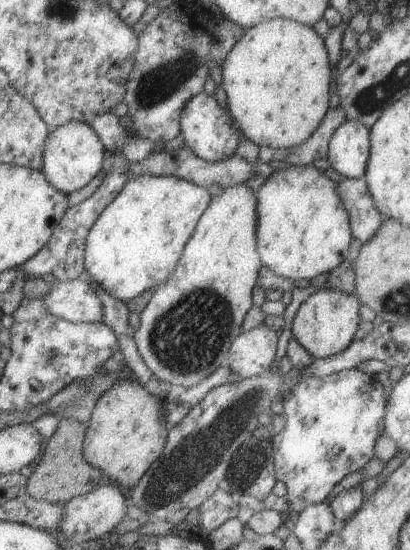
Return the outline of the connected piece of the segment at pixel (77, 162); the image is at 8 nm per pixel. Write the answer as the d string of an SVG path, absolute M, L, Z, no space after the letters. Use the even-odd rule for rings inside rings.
M71 120L54 130L49 130L49 137L45 138L45 145L43 145L43 161L40 171L57 191L68 194L85 187L89 180L99 173L105 162L107 162L105 147L99 141L95 129L89 127L87 123Z

